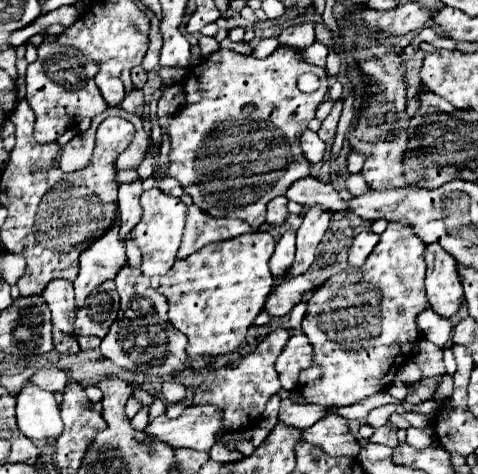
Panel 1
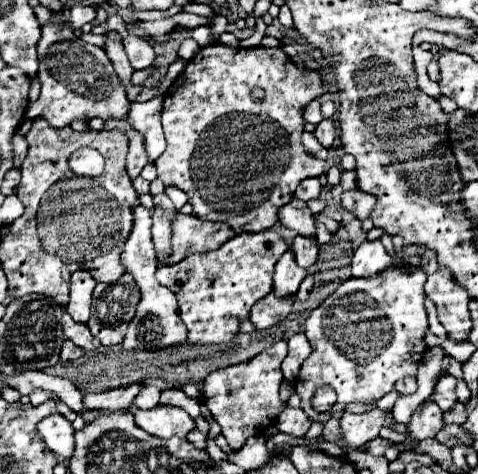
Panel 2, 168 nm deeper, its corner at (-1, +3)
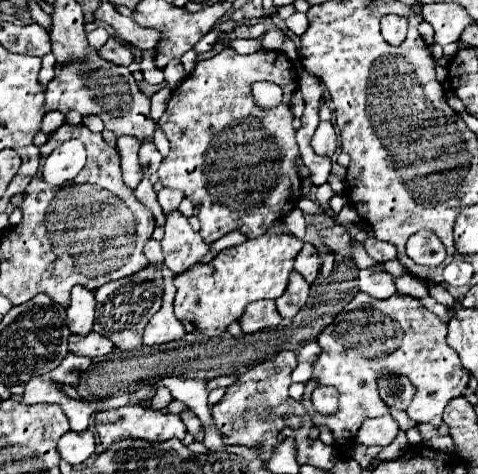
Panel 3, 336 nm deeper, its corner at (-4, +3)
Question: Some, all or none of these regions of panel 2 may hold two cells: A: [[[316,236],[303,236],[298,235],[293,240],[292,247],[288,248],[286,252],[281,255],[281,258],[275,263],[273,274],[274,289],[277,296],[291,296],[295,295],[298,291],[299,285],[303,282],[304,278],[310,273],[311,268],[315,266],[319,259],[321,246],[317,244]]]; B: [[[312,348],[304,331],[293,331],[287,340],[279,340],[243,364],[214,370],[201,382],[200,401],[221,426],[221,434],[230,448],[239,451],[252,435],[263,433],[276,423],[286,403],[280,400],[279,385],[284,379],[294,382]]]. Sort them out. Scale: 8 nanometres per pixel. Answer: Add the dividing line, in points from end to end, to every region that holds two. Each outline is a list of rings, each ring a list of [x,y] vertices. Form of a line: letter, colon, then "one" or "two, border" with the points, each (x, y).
A: two, border (292, 246), (294, 259), (309, 270)
B: two, border (286, 340), (287, 350), (280, 364), (284, 378)

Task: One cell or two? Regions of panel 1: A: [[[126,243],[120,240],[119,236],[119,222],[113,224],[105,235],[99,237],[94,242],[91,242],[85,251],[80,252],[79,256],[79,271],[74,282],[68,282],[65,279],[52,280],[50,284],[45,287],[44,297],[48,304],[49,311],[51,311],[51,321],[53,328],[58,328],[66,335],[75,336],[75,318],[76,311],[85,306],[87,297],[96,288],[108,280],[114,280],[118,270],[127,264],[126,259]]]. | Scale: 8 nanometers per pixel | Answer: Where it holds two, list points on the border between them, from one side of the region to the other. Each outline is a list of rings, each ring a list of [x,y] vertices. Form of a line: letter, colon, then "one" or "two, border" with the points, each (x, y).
A: two, border (73, 282), (72, 288), (76, 310)

